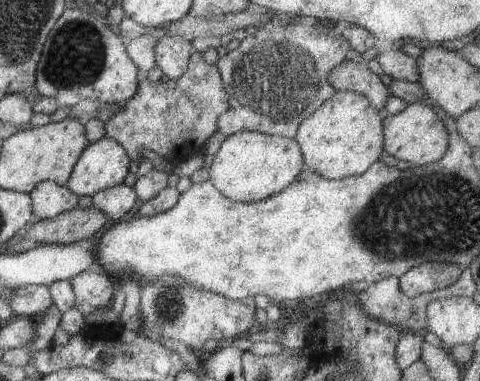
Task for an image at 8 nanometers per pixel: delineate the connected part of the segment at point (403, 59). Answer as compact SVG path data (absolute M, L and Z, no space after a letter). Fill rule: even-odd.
M397 47L389 51L383 51L376 55L383 73L393 80L418 81L418 67L415 58L403 53Z

